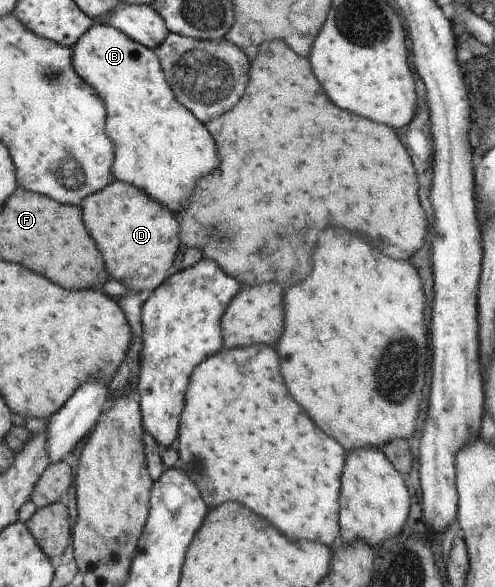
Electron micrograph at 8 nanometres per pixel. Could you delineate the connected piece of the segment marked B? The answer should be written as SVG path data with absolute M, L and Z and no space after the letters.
M96 22L72 50L76 74L93 87L106 107L105 133L113 142L115 152L112 163L114 179L132 183L175 215L185 210L200 179L219 167L219 151L208 128L174 96L156 52L132 40L116 27Z

